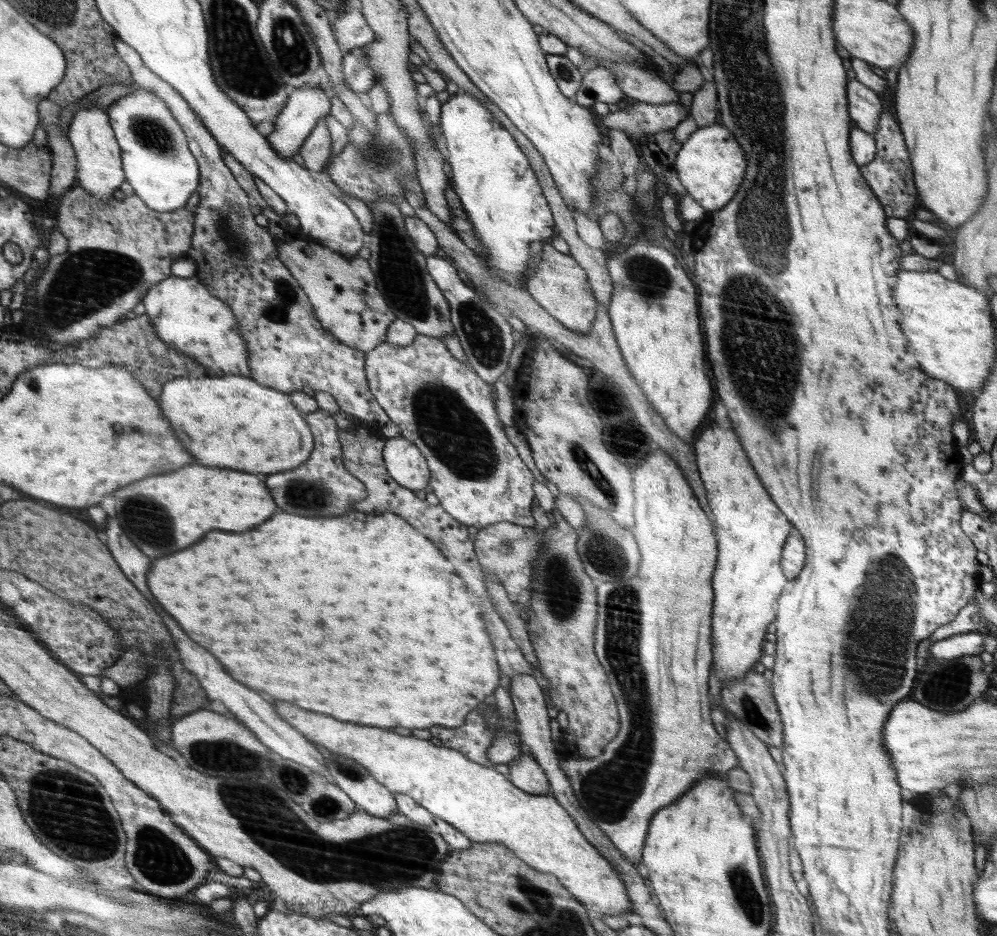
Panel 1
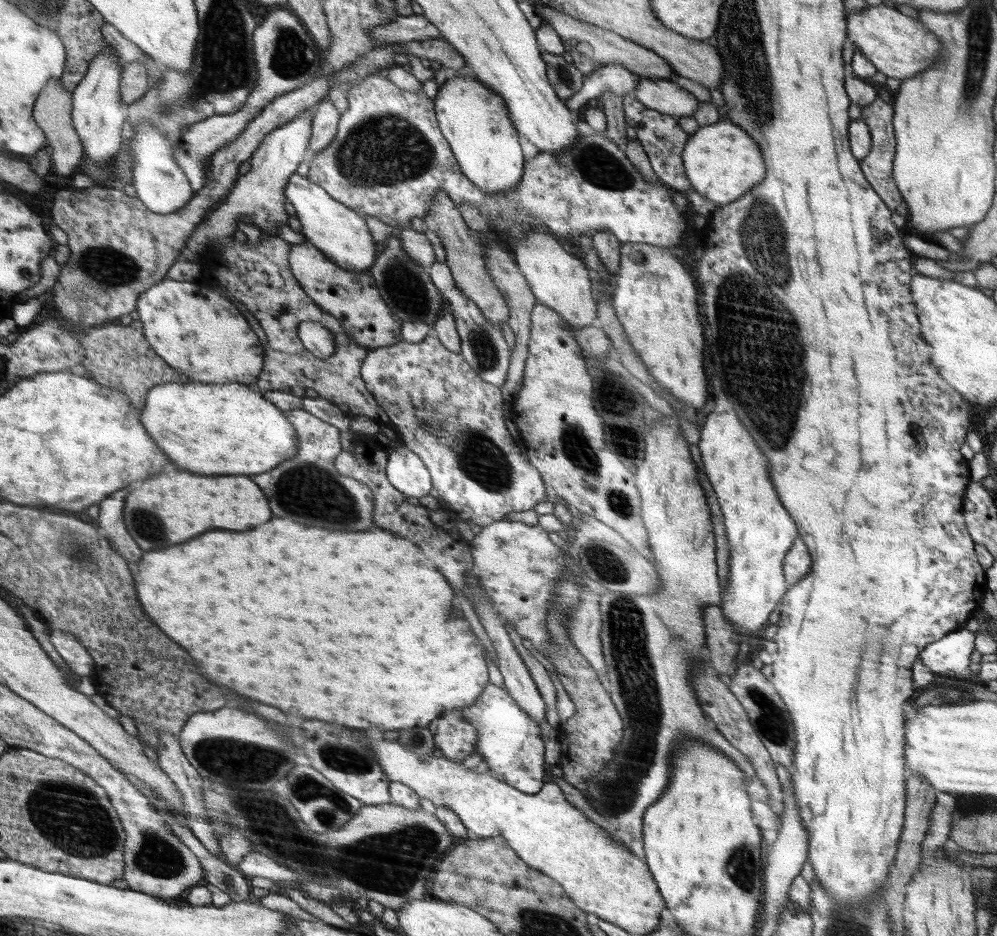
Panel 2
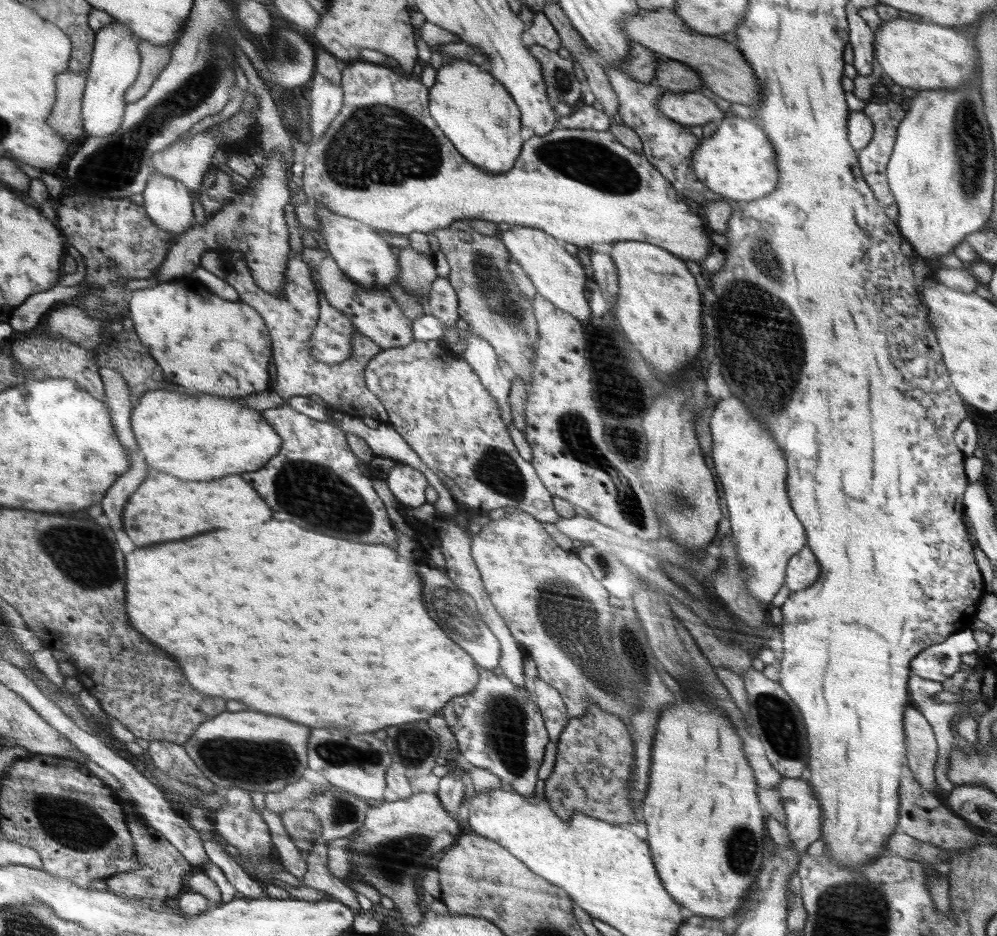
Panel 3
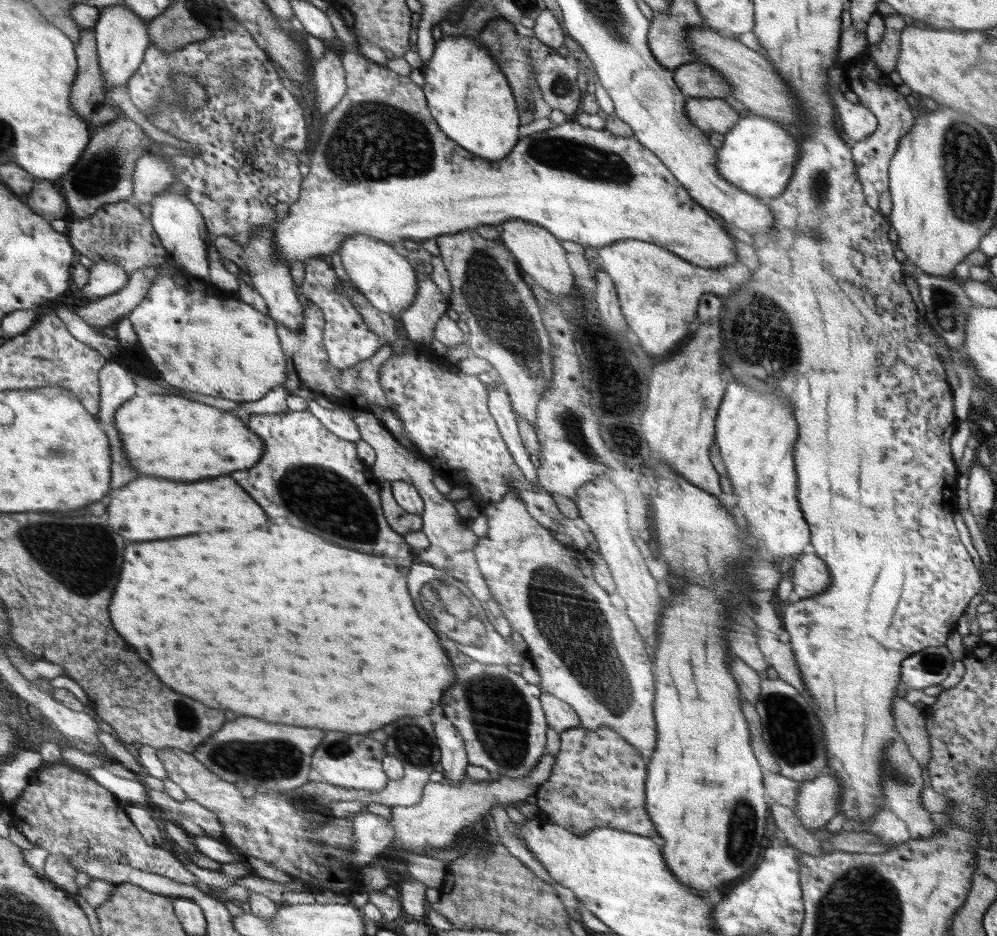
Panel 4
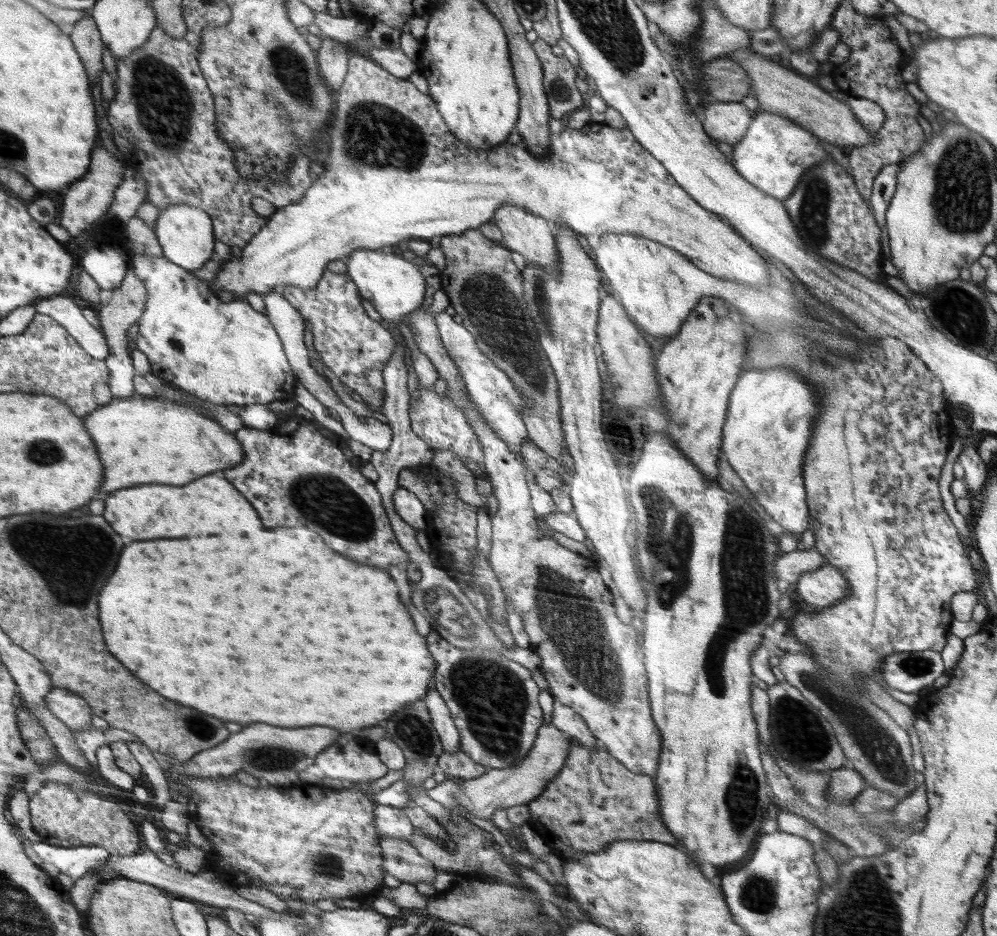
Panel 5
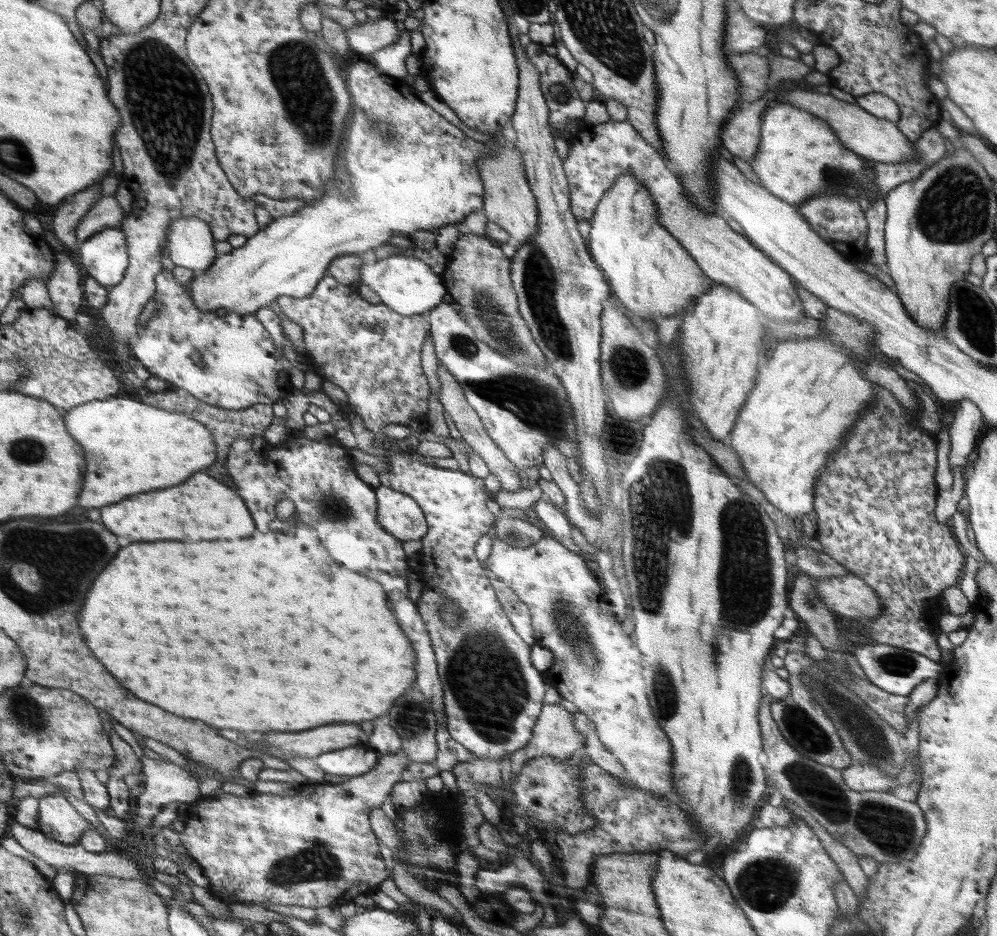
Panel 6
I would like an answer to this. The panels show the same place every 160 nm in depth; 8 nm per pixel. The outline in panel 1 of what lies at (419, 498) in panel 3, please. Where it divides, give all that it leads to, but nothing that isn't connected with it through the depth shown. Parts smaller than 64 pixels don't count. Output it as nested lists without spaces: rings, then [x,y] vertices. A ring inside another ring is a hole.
[[[399,437],[387,438],[385,461],[389,475],[405,488],[424,494],[432,479],[424,453],[413,441]]]

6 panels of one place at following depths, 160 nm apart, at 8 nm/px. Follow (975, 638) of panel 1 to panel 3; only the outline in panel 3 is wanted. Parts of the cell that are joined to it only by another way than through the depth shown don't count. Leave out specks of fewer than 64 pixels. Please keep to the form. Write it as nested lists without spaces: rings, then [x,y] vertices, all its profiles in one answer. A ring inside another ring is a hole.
[[[973,629],[956,632],[940,644],[933,644],[914,656],[910,672],[943,683],[960,670],[960,656],[976,652],[978,647]]]

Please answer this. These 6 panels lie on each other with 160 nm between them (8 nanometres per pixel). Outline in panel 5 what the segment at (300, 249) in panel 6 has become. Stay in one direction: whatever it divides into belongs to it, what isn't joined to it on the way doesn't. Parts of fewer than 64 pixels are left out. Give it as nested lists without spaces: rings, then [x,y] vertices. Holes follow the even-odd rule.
[[[354,54],[349,59],[349,68],[346,73],[343,85],[337,90],[337,111],[334,113],[334,128],[330,128],[330,155],[318,169],[316,179],[313,186],[309,188],[306,195],[300,203],[292,204],[289,207],[277,209],[276,212],[268,218],[268,222],[262,227],[262,230],[254,236],[252,242],[242,249],[242,255],[238,257],[230,257],[228,260],[222,261],[223,266],[216,279],[210,282],[209,290],[218,291],[225,290],[228,292],[228,298],[244,299],[249,292],[255,292],[260,296],[269,294],[278,286],[296,286],[302,290],[310,290],[314,288],[322,280],[328,264],[333,260],[348,257],[355,250],[359,248],[371,248],[378,250],[378,248],[386,248],[390,244],[398,244],[402,241],[410,241],[412,239],[431,240],[433,237],[444,237],[446,235],[458,235],[462,232],[477,229],[489,222],[493,222],[494,215],[498,208],[502,208],[502,204],[512,204],[518,208],[530,209],[536,216],[550,220],[555,226],[568,226],[572,232],[576,232],[578,236],[585,238],[590,235],[606,236],[606,234],[636,234],[648,240],[654,240],[658,244],[664,244],[670,248],[676,249],[681,252],[688,260],[693,261],[693,264],[701,269],[703,272],[709,273],[711,276],[720,277],[724,280],[741,282],[754,288],[762,288],[765,284],[770,283],[770,276],[766,272],[764,260],[752,250],[752,246],[742,240],[742,236],[736,236],[732,232],[732,228],[728,224],[724,224],[720,218],[709,212],[709,209],[704,208],[697,201],[693,199],[681,187],[680,184],[674,180],[673,175],[669,169],[665,167],[642,144],[636,139],[626,127],[617,129],[612,128],[606,123],[590,122],[583,126],[580,130],[571,129],[566,126],[560,134],[555,134],[553,140],[549,140],[549,152],[543,158],[533,156],[532,152],[526,150],[524,141],[519,144],[497,144],[492,149],[474,149],[463,143],[446,124],[441,112],[437,108],[434,100],[430,100],[426,94],[418,92],[414,88],[414,84],[408,82],[408,78],[396,78],[392,76],[387,70],[384,70],[377,62],[374,62],[368,57]]]

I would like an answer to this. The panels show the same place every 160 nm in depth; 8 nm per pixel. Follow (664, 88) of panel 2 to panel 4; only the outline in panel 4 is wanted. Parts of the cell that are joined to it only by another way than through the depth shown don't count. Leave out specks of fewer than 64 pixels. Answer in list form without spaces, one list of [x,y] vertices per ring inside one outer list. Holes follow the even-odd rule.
[[[691,97],[690,102],[686,102],[686,114],[704,132],[719,132],[723,135],[742,119],[738,111],[720,98]]]

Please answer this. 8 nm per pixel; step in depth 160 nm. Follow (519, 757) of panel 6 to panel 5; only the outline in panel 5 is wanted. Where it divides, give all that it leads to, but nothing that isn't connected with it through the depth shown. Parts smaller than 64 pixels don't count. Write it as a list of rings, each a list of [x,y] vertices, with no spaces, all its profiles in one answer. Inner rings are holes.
[[[546,722],[546,726],[542,727],[537,734],[537,740],[534,742],[533,750],[526,756],[521,763],[508,768],[489,769],[478,778],[466,780],[462,785],[454,783],[453,778],[449,777],[434,788],[427,790],[427,796],[439,802],[444,809],[448,809],[454,816],[460,816],[469,822],[464,813],[458,810],[464,808],[468,810],[472,816],[492,820],[493,813],[496,808],[510,808],[511,806],[527,804],[534,801],[538,795],[542,794],[547,784],[561,771],[565,766],[566,758],[568,758],[571,748],[570,736],[556,728],[552,722]]]

